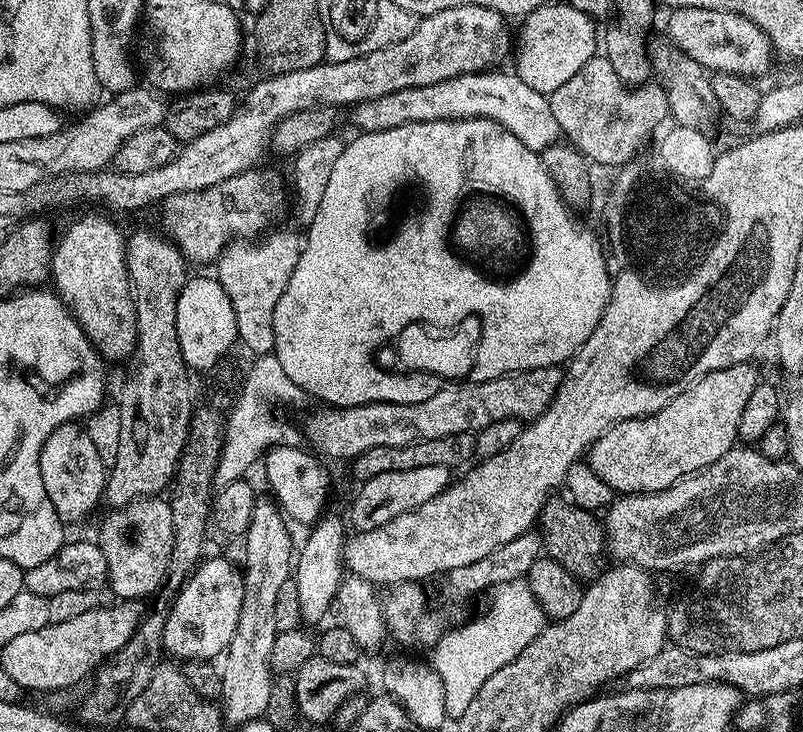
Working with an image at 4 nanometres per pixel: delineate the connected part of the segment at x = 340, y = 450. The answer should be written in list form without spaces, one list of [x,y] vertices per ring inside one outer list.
[[[559,367],[535,368],[477,384],[449,382],[426,398],[426,402],[370,402],[349,408],[320,406],[308,420],[306,440],[313,444],[311,447],[321,457],[333,456],[336,460],[348,462],[374,446],[410,446],[430,438],[467,432],[475,434],[490,426],[490,422],[502,422],[506,418],[531,422],[550,406],[561,379]]]

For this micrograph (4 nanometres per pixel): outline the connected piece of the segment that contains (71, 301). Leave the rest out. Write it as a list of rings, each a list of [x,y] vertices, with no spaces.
[[[88,212],[85,216],[80,216],[64,233],[59,233],[58,239],[55,241],[52,249],[52,266],[50,269],[50,280],[54,285],[55,291],[61,300],[67,304],[68,309],[76,317],[76,321],[84,328],[84,333],[91,338],[93,344],[96,345],[96,351],[104,357],[105,361],[124,360],[133,355],[136,351],[136,298],[132,294],[132,279],[128,276],[128,263],[126,262],[126,236],[116,229],[116,224],[112,220],[107,220],[104,216],[95,216],[94,213]]]

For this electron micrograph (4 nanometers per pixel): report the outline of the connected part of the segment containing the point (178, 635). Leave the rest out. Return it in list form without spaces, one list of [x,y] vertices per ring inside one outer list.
[[[220,556],[208,559],[201,559],[196,571],[177,591],[181,592],[176,596],[176,604],[174,600],[167,611],[164,651],[169,657],[177,656],[172,658],[180,662],[211,661],[223,657],[234,638],[234,630],[238,630],[238,616],[242,614],[244,594],[243,571]]]

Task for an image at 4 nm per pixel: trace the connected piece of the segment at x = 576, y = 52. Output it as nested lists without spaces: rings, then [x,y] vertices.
[[[546,2],[538,10],[534,10],[526,16],[521,24],[523,26],[520,30],[520,36],[518,32],[516,38],[514,54],[514,60],[516,56],[516,68],[514,67],[514,72],[515,75],[522,78],[522,82],[526,83],[526,86],[533,87],[539,93],[551,96],[554,90],[558,90],[558,87],[568,82],[586,62],[597,55],[600,42],[598,32],[596,36],[595,24],[597,23],[593,17],[586,15],[584,11],[580,11],[576,7],[570,7],[567,2],[560,2],[560,4]]]

